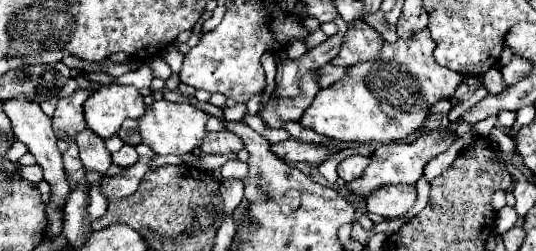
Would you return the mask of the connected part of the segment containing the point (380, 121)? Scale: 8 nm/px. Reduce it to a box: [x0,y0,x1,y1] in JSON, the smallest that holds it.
[298,29,464,143]

